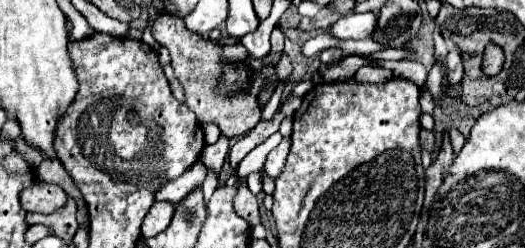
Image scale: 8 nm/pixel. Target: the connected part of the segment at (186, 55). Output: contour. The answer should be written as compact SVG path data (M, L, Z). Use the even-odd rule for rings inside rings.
M161 17L153 25L153 37L159 45L167 47L171 51L171 65L175 69L175 77L183 85L185 91L185 103L187 107L197 115L201 125L215 123L221 129L221 135L227 135L229 139L247 135L261 119L261 107L257 103L257 97L253 95L233 95L233 97L219 97L213 91L213 85L219 77L219 69L223 63L229 61L245 61L247 59L247 49L241 43L219 47L211 39L199 37L191 31L187 31L183 19L177 17Z

